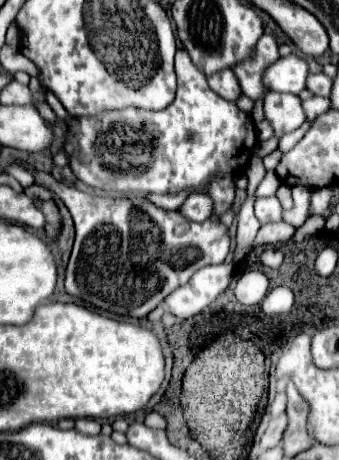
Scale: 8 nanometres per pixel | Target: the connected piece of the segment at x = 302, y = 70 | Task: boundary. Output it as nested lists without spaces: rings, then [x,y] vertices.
[[[290,54],[284,58],[278,58],[274,64],[270,64],[262,76],[262,84],[266,90],[274,92],[288,92],[298,94],[304,90],[308,78],[308,66],[302,58]]]

